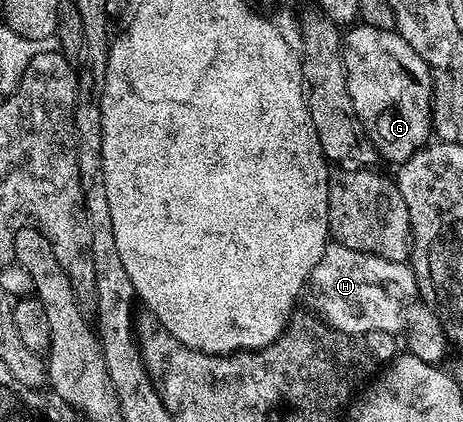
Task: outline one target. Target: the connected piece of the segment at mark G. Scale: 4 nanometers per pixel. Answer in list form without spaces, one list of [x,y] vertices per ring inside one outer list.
[[[362,23],[350,27],[341,42],[341,61],[345,67],[347,90],[355,106],[355,114],[359,114],[365,133],[369,135],[369,141],[377,149],[377,155],[382,161],[404,162],[430,143],[433,128],[434,73],[428,62],[419,58],[419,54],[415,54],[415,50],[407,46],[407,42],[398,32],[379,30],[375,26]]]

